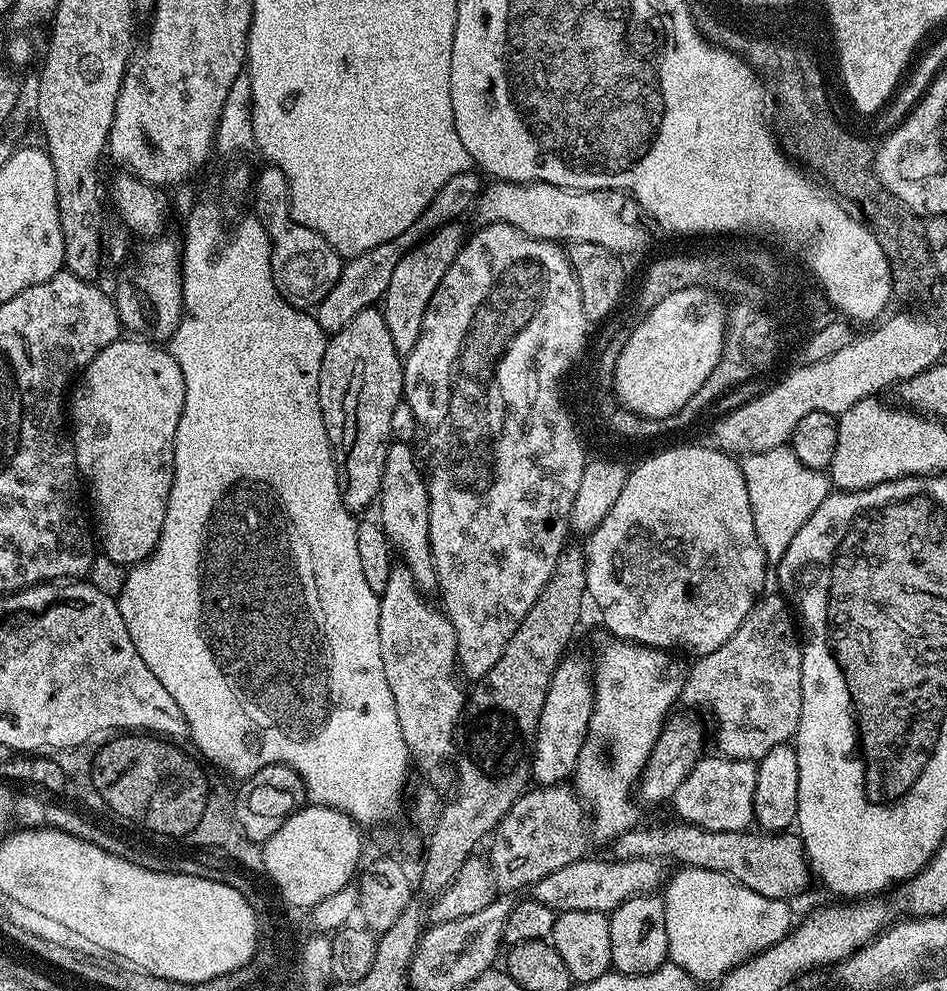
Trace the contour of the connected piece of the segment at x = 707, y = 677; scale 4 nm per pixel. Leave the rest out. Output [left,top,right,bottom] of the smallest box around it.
[683,595,802,761]

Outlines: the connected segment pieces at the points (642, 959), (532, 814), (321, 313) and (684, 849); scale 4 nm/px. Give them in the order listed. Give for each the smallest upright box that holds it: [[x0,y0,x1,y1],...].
[[609,893,667,974],[486,783,588,894],[314,169,484,336],[616,822,813,901]]

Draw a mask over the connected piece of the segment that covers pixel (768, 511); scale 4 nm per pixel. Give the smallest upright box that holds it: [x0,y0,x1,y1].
[740,446,834,566]

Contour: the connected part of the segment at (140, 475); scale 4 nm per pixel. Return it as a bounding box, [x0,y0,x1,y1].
[70,338,186,566]

